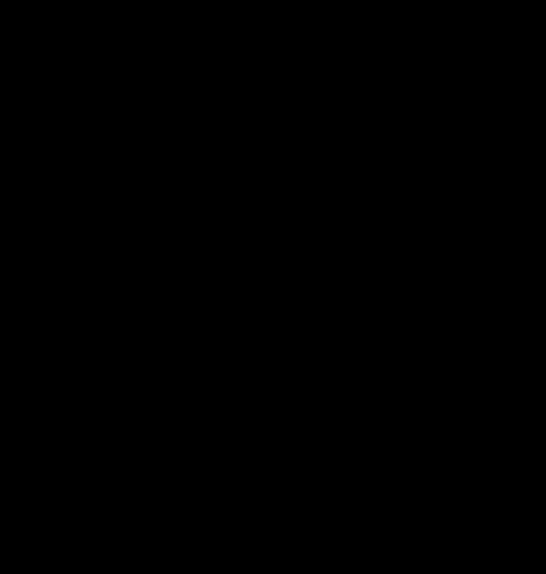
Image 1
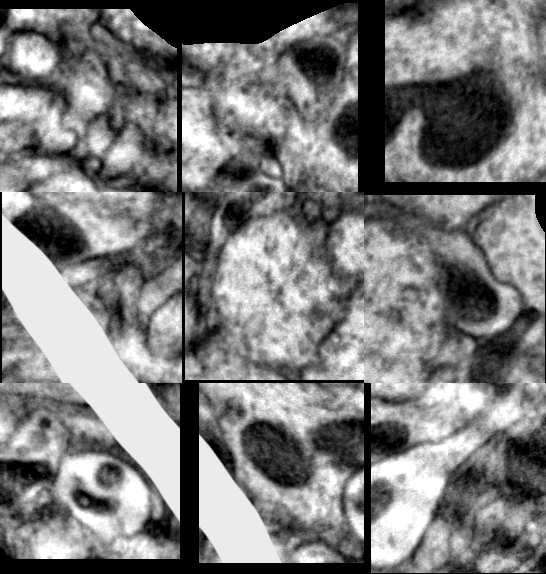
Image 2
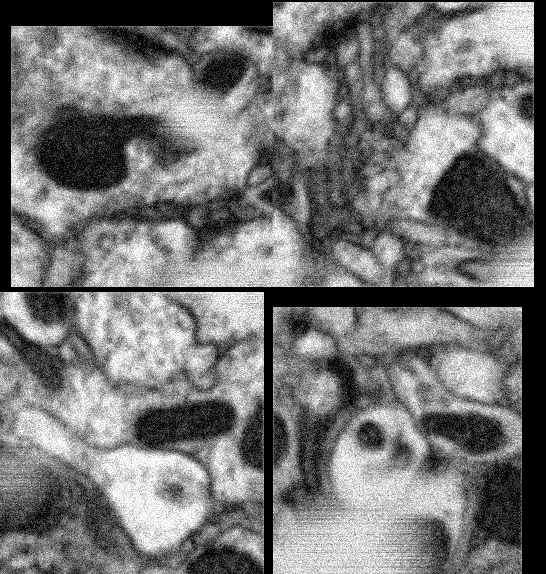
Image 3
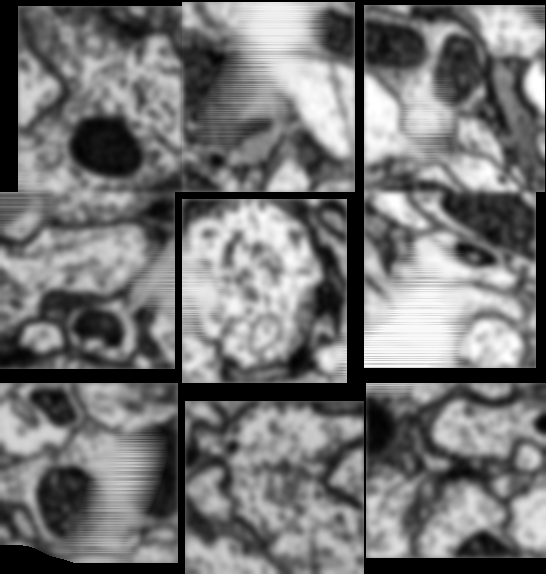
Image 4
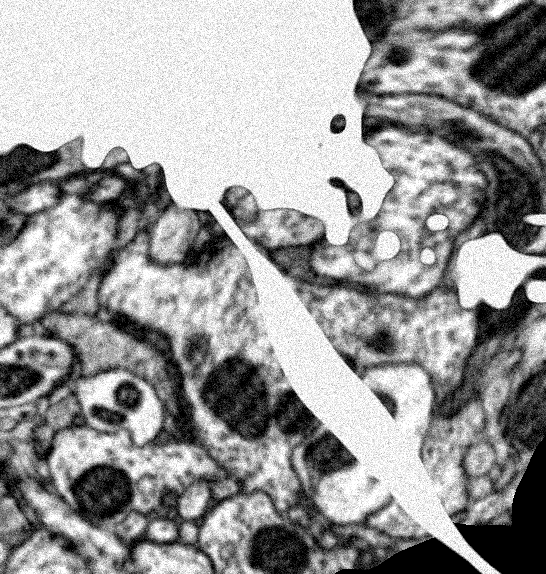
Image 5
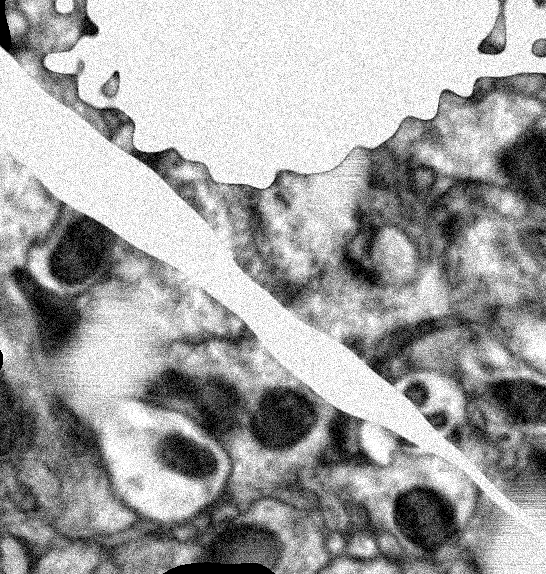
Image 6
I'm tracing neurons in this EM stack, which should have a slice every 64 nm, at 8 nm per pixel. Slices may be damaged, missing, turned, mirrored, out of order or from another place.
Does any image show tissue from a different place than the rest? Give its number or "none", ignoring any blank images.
none

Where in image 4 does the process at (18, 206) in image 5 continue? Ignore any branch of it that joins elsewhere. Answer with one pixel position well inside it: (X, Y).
(378, 503)

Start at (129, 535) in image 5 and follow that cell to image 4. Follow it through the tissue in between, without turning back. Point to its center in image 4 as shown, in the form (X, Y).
(19, 521)

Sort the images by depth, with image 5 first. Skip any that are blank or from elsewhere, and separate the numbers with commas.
5, 6, 2, 3, 4

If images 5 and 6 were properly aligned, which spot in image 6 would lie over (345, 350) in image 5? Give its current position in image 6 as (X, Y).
(207, 399)

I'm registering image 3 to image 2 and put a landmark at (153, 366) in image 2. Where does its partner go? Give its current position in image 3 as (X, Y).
(348, 339)

